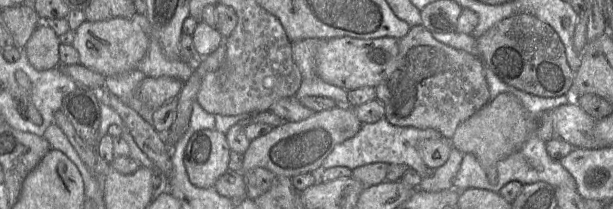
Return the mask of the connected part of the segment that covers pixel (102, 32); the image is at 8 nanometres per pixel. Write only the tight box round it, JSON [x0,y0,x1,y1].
[72,17,149,76]

